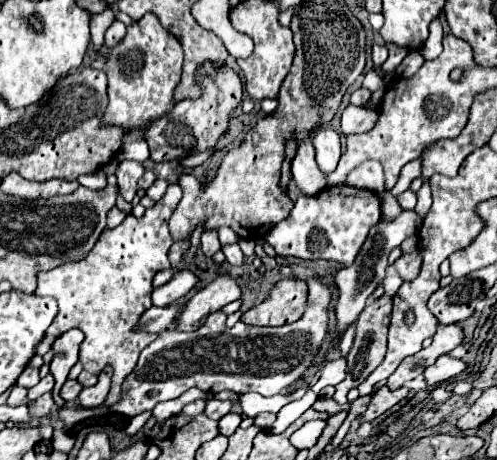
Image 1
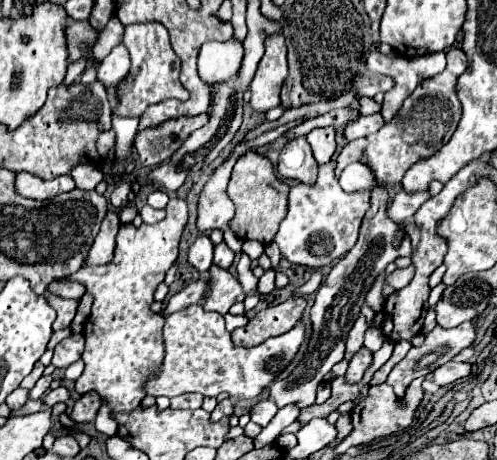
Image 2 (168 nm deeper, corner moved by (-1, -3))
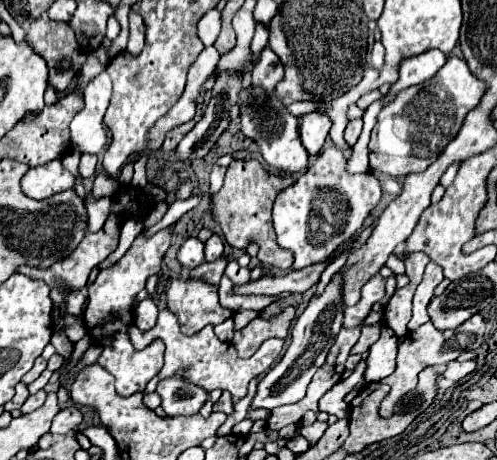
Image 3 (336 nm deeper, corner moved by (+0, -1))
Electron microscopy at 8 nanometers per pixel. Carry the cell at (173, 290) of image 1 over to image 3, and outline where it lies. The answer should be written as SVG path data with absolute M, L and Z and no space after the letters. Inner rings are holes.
M150 298L142 300L138 304L138 308L134 310L134 324L142 332L146 332L146 330L152 328L152 324L156 324L156 320L158 320L158 308L156 308L156 304Z

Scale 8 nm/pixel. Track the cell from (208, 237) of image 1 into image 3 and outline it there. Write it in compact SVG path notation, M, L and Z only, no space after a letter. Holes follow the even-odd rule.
M188 238L178 250L178 262L192 270L204 262L204 244L198 238Z

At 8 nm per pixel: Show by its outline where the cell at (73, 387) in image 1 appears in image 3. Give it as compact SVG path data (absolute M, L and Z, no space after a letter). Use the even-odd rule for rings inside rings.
M38 390L36 394L28 396L28 400L22 404L20 412L22 412L22 414L30 414L30 412L34 412L36 408L40 408L40 406L44 404L44 400L46 400L46 392L44 392L44 390Z

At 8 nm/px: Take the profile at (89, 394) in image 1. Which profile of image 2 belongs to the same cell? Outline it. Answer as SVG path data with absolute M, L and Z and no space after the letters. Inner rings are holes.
M91 390L91 392L87 392L87 394L83 394L75 400L75 406L71 410L71 420L75 420L75 422L93 422L99 408L101 408L101 398L95 390Z

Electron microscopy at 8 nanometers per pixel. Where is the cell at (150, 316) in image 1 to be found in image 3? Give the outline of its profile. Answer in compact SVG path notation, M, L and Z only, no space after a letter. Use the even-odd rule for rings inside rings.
M224 256L218 258L218 260L214 260L214 262L202 262L200 266L196 266L196 268L190 270L190 276L198 276L198 278L206 280L208 284L216 286L220 282L222 274L224 274L226 264L228 264L228 260Z

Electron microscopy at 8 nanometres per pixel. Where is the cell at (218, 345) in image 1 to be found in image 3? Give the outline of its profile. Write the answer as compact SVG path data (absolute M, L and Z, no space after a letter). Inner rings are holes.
M166 308L160 310L160 316L158 316L158 324L148 330L148 332L140 332L135 326L128 326L128 336L136 350L142 350L156 339L162 340L164 346L166 346L166 352L164 352L164 366L160 370L160 380L164 380L166 376L172 376L176 370L186 370L186 376L190 382L202 386L206 392L210 390L228 390L234 400L240 400L246 396L246 390L248 390L248 382L254 378L254 376L260 376L264 374L274 362L276 358L280 356L280 350L284 346L284 340L278 340L278 338L270 338L266 340L260 350L254 354L254 358L248 358L248 360L242 360L236 356L236 350L230 342L222 342L216 338L214 334L214 328L212 326L206 326L202 328L198 334L194 336L186 336L180 332L178 328L178 322L174 318L174 314L170 314Z

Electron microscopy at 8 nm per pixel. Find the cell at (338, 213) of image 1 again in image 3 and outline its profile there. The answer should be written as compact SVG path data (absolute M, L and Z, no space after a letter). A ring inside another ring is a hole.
M328 146L320 150L316 162L274 200L272 220L278 244L294 254L294 270L326 260L342 242L350 240L364 224L372 208L382 196L380 182L374 174L350 174L340 148ZM312 200L318 200L312 206ZM346 200L346 202L344 202Z

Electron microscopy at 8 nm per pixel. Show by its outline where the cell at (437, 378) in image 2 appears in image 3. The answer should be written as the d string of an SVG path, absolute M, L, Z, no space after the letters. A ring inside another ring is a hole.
M454 360L454 362L450 362L450 364L448 364L448 368L446 368L444 376L446 376L446 378L450 378L450 380L460 380L460 378L464 378L466 374L474 372L474 368L476 368L476 362L474 362L474 360L468 360L468 362Z

